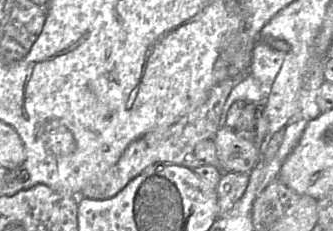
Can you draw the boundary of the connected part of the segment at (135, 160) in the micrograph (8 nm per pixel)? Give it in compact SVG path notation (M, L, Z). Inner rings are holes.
M227 79L220 82L210 90L206 102L196 110L167 126L149 132L131 142L118 162L106 172L87 183L78 198L84 197L96 200L109 199L117 195L143 170L155 163L182 165L186 156L193 151L194 146L199 142L214 138L220 128L220 117L226 99L238 80L240 79Z

